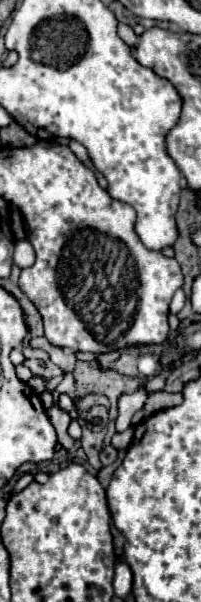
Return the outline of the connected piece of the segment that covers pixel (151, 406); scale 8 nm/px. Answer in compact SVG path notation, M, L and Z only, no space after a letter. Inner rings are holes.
M154 392L154 394L148 396L146 406L134 414L132 424L138 424L140 420L148 418L150 414L154 414L158 410L164 410L164 408L170 408L170 406L176 406L180 402L182 402L182 394L180 392L174 392L174 394L170 394L170 392Z

